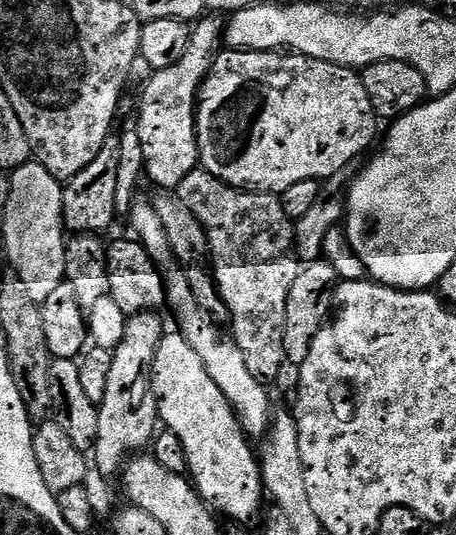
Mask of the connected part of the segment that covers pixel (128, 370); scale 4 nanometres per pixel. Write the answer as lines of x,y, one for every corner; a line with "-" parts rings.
147,311
145,313
136,313
127,316
123,339
113,350
112,356
109,358
110,370
108,371
108,381
104,392
104,399
102,404
97,406
98,435
92,442
92,448
94,448
94,457
92,453
93,468
95,465
106,477
112,476
118,468
119,472
131,458
141,454
143,450
145,450
142,448
144,448
146,444
147,448
147,446
155,440
156,431
154,431
154,428
159,428
160,425
157,405
148,403
148,398
152,393
150,387
150,374
154,372
156,351
164,336
162,321
157,317
158,315
157,312

